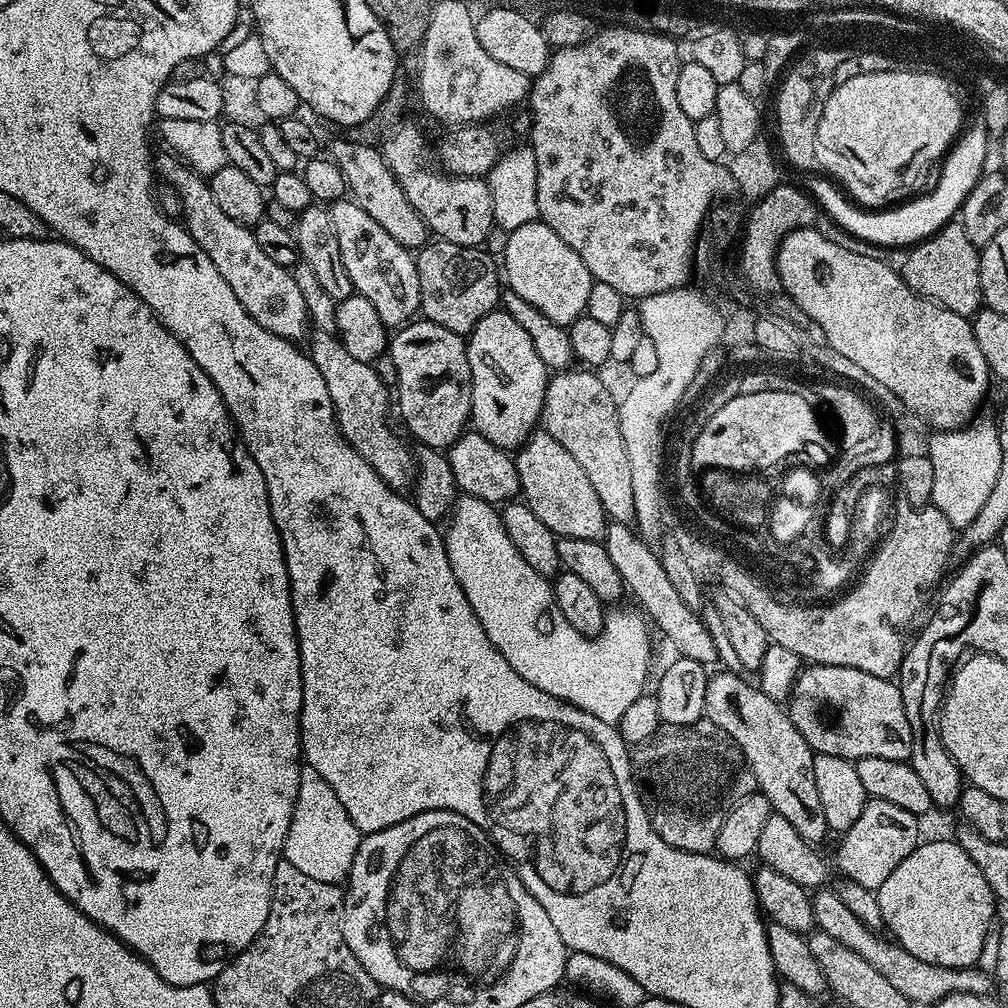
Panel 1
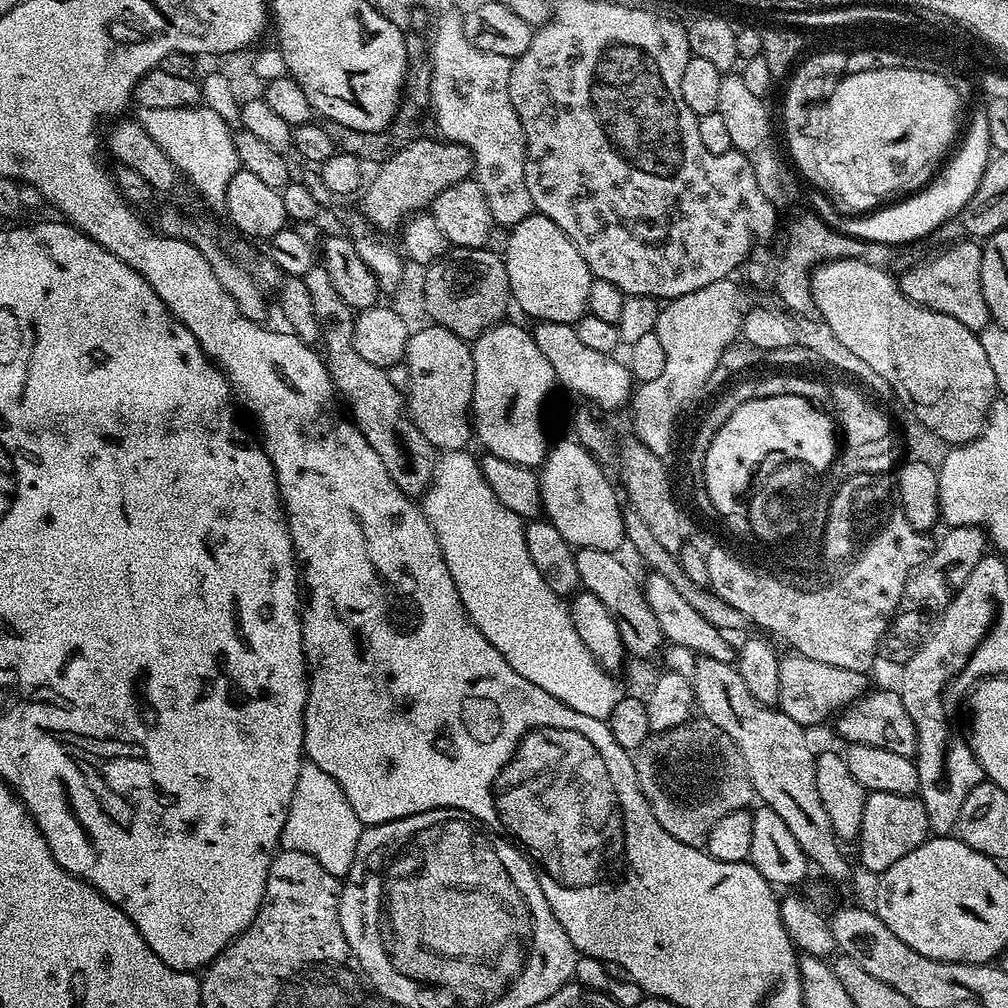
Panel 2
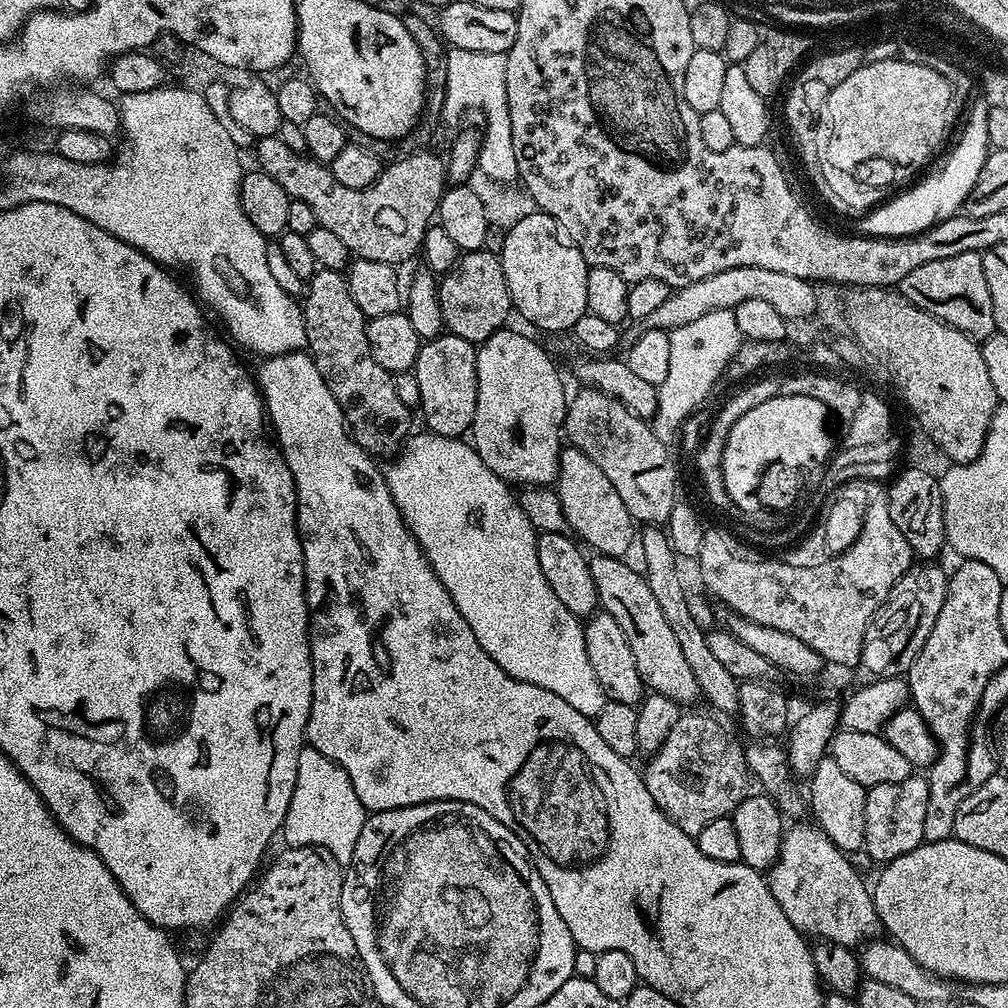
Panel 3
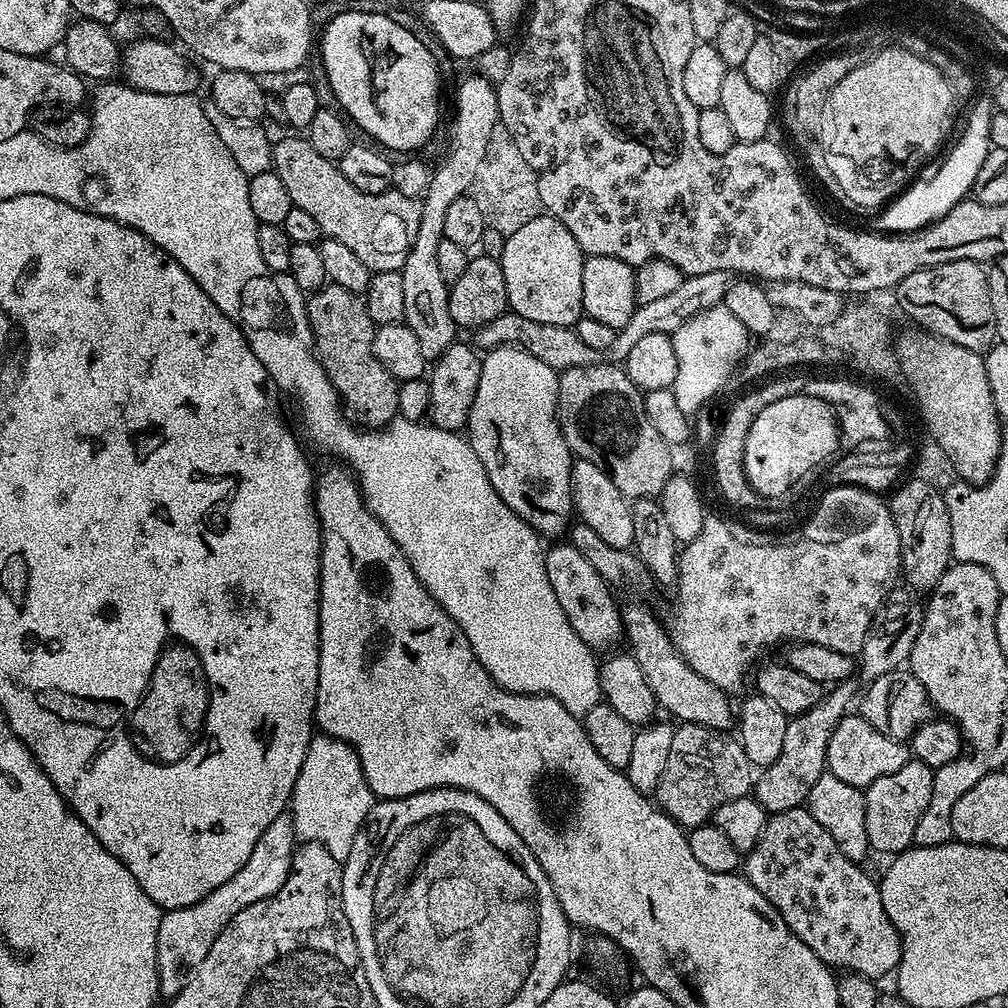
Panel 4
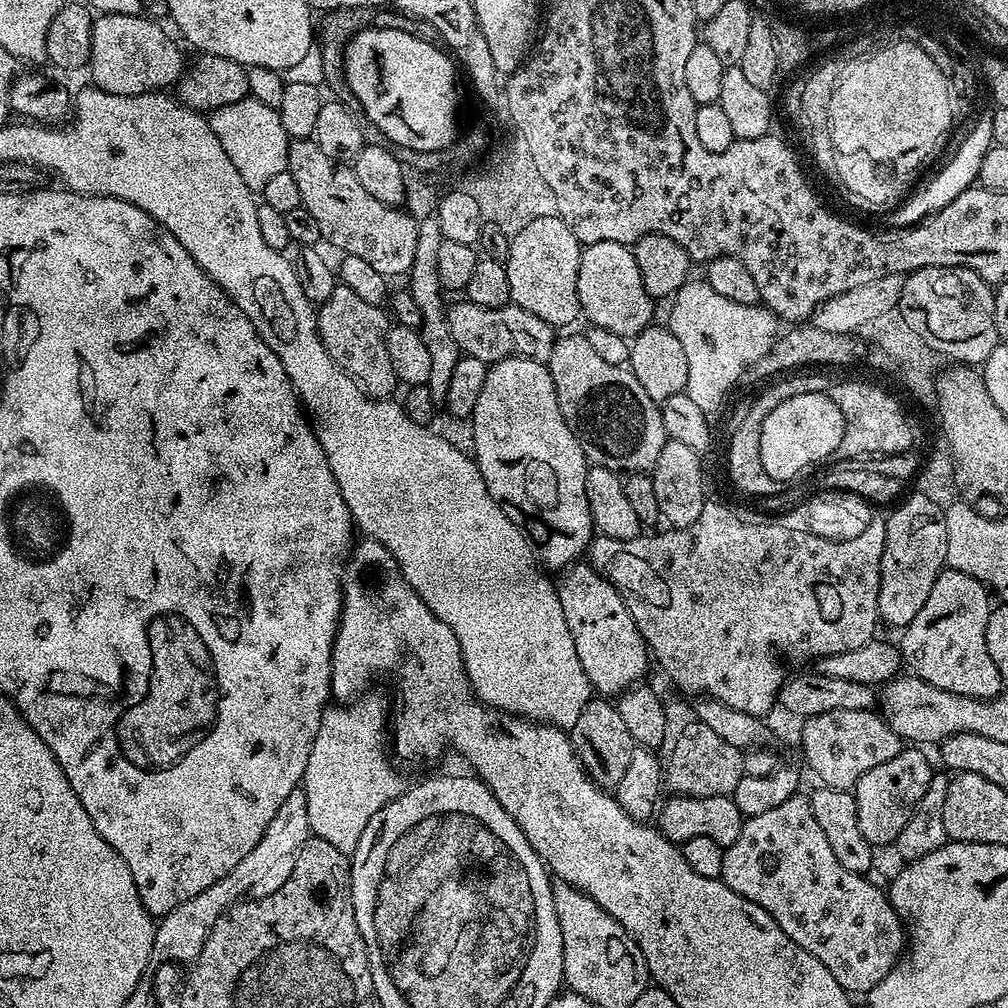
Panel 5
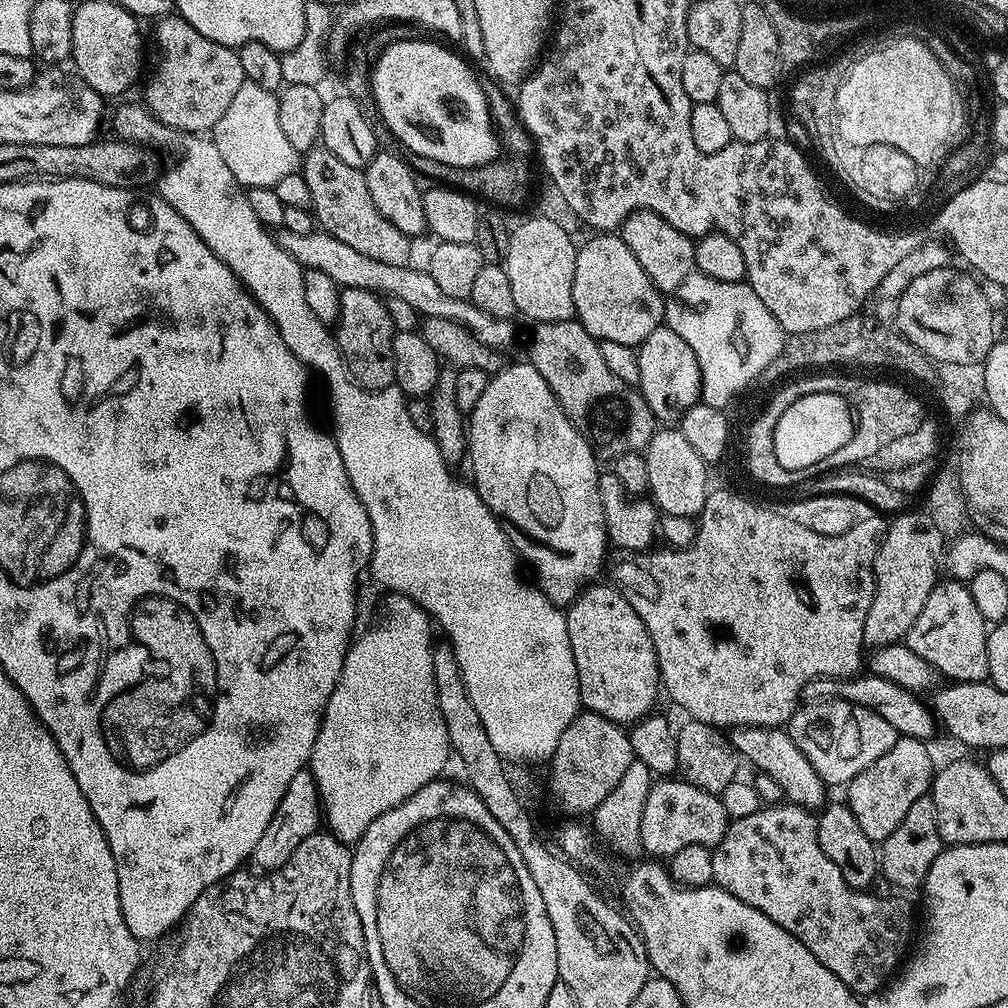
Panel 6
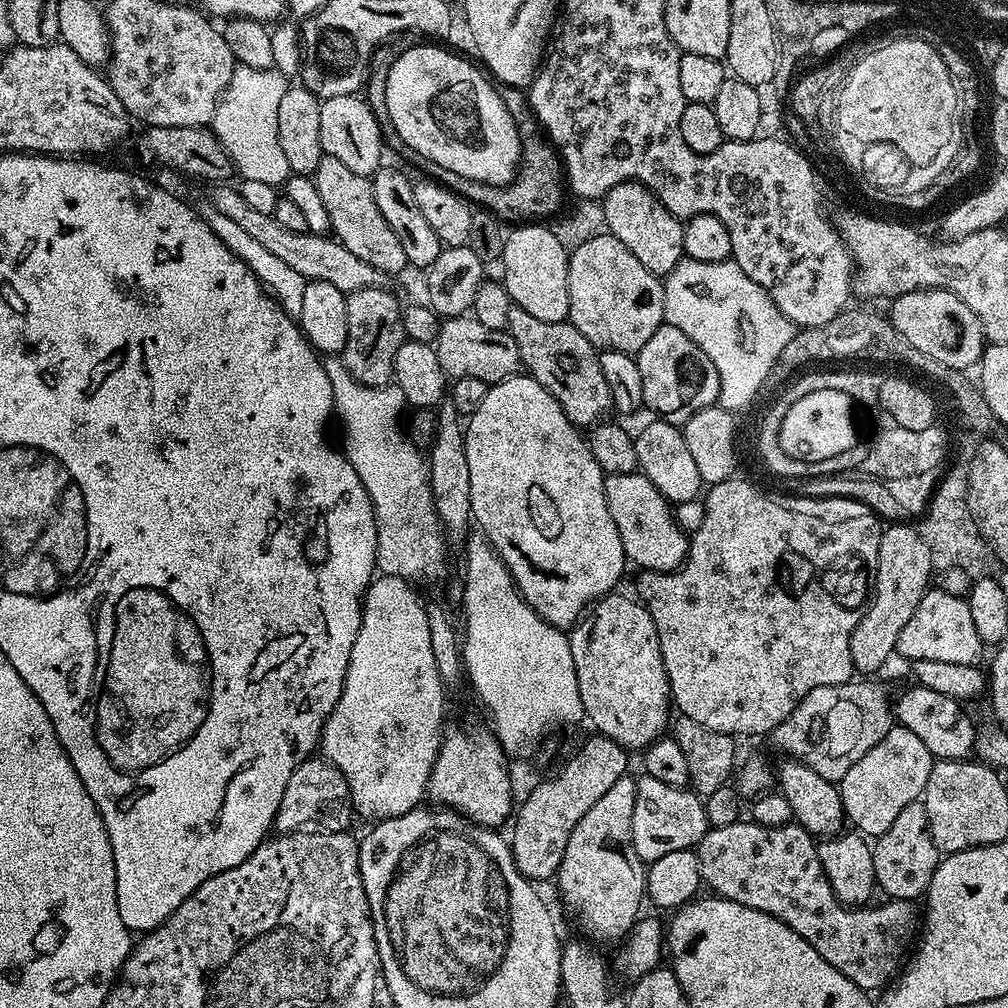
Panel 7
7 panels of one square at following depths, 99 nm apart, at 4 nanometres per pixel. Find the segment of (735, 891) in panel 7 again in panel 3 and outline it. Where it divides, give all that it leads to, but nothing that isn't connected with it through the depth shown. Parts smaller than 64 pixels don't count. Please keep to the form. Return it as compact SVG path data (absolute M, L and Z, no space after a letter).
M792 822L789 823L792 824L789 828L787 825L783 829L780 853L766 872L770 894L774 894L778 906L782 906L782 914L786 914L786 918L790 918L795 928L808 938L838 942L850 949L877 939L882 928L880 915L872 901L869 885L867 883L864 885L859 870L848 861L851 860L849 853L838 850L838 846L834 846L834 842L830 842L830 838L826 838L824 831L817 828L815 823L800 823L804 822Z

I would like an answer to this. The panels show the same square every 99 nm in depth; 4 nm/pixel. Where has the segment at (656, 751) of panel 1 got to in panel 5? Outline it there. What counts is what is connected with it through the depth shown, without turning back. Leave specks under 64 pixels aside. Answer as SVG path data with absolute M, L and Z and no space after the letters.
M691 722L671 741L672 753L666 756L664 783L677 796L731 796L744 776L744 752L730 746L710 730L710 726Z

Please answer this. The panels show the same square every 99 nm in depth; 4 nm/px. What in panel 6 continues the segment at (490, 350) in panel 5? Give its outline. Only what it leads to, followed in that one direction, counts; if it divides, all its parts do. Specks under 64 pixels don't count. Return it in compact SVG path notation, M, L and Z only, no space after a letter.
M281 228L275 233L278 246L294 258L301 268L305 270L322 270L322 274L330 274L334 282L340 285L341 289L365 288L379 294L381 297L402 298L414 310L424 318L450 318L450 322L458 322L478 342L497 350L505 350L516 340L515 323L512 320L494 318L494 314L486 314L486 310L478 310L471 299L450 298L434 282L434 278L423 267L415 266L390 266L387 262L377 262L375 258L366 258L359 250L346 246L346 242L338 242L329 232L313 230L310 234L294 234L294 230Z

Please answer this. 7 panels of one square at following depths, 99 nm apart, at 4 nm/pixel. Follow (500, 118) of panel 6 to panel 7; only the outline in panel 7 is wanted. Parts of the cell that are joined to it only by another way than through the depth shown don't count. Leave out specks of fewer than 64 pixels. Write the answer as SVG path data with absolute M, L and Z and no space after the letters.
M497 83L496 93L502 98L506 110L510 110L510 118L514 118L520 134L520 169L511 182L508 184L474 182L470 178L462 178L462 174L454 174L454 170L446 170L438 166L438 162L430 162L430 158L422 158L422 162L414 162L415 167L427 179L446 186L446 190L466 198L468 203L477 209L493 212L498 219L504 221L505 225L516 226L521 222L547 221L547 216L555 217L565 207L563 204L566 184L562 179L564 166L560 163L560 153L556 151L556 147L548 139L544 129L540 127L525 89Z

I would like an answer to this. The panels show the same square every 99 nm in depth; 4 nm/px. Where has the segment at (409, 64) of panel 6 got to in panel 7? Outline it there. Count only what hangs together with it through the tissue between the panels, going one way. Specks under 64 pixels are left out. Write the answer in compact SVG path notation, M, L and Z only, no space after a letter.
M425 42L406 50L398 62L390 66L390 78L386 78L386 106L398 130L398 138L402 138L416 156L430 158L430 162L438 162L438 166L454 170L454 174L462 174L462 178L483 184L508 184L520 169L520 134L514 118L510 118L510 110L506 110L496 93L496 84L470 61L432 44L435 43Z

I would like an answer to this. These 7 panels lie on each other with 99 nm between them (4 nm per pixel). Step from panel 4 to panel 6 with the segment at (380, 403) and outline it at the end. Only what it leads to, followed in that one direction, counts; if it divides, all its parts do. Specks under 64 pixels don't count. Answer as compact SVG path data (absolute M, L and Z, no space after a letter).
M346 288L340 293L340 319L334 339L340 348L340 357L348 367L351 379L370 392L393 387L396 383L392 339L397 331L384 300L377 293L365 288Z

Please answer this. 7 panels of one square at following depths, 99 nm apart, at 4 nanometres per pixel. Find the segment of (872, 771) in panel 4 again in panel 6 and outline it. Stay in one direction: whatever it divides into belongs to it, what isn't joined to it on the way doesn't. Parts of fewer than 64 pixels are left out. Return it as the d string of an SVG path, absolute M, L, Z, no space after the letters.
M839 698L801 703L788 721L786 730L790 738L794 738L794 746L810 758L810 766L818 770L828 786L848 785L855 776L862 774L862 770L866 770L866 766L878 762L878 758L882 758L898 738L894 726L890 726L886 718L878 718L878 714L866 706Z

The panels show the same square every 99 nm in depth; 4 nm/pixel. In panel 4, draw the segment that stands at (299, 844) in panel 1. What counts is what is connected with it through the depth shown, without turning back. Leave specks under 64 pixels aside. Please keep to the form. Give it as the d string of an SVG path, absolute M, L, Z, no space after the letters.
M313 735L290 801L290 815L297 837L304 842L326 846L336 860L343 862L373 803L374 797L362 774L356 749L347 740L338 740L335 736Z

